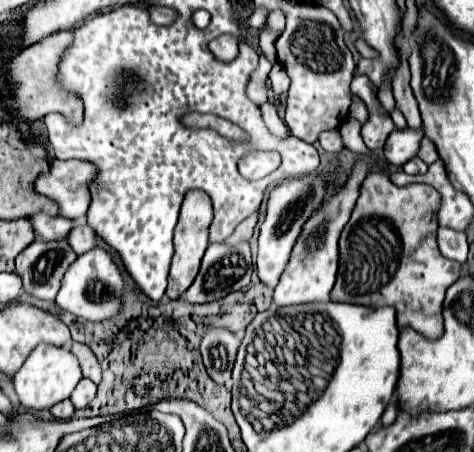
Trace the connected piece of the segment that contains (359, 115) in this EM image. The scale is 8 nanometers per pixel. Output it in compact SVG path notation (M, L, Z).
M351 96L349 116L355 116L359 122L365 122L365 120L367 120L367 108L365 108L365 104L363 104L363 100L361 100L361 98Z

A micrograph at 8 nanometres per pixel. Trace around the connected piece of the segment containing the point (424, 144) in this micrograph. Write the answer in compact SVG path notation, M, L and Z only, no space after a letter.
M427 138L421 140L421 148L419 148L417 156L419 156L425 164L433 164L435 160L439 160L439 154L435 154L435 146L433 146Z

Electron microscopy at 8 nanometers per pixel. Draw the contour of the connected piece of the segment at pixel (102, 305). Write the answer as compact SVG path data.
M91 248L89 252L77 256L77 260L69 266L61 280L61 288L57 292L57 306L61 310L67 310L75 316L81 316L85 320L97 322L107 320L117 314L119 310L119 296L123 292L125 284L121 278L121 272L117 264L111 260L111 256L103 248Z

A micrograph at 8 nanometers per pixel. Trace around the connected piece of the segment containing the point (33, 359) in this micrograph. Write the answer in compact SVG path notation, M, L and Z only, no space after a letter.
M43 344L43 346L37 346L29 354L27 362L13 376L13 386L15 386L17 398L19 398L23 408L27 408L27 410L49 410L51 406L69 398L81 378L83 376L81 376L79 362L75 362L75 356L71 354L69 346L57 348L57 346Z

